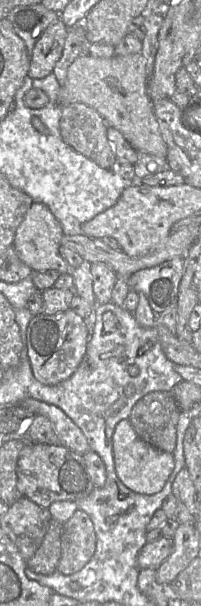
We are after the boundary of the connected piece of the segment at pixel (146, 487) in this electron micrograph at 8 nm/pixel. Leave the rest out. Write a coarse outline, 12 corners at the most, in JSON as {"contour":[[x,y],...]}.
{"contour":[[118,422],[113,453],[119,479],[153,495],[175,467],[173,453]]}

